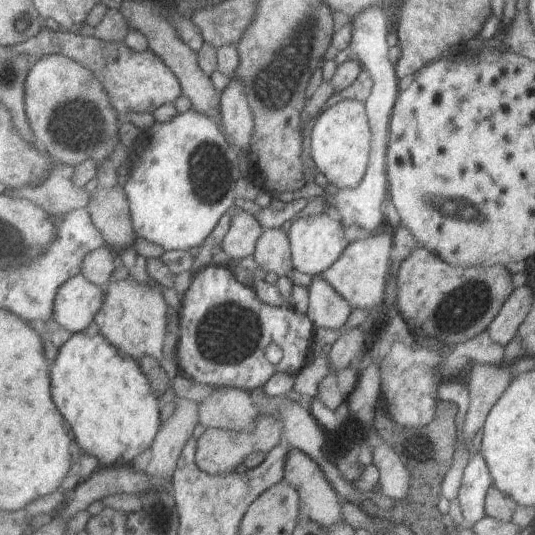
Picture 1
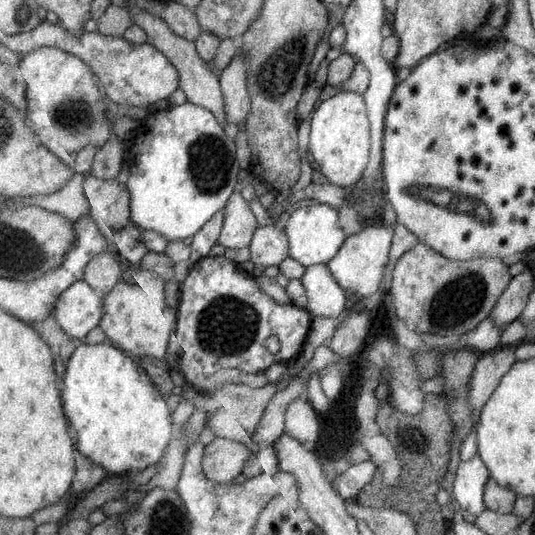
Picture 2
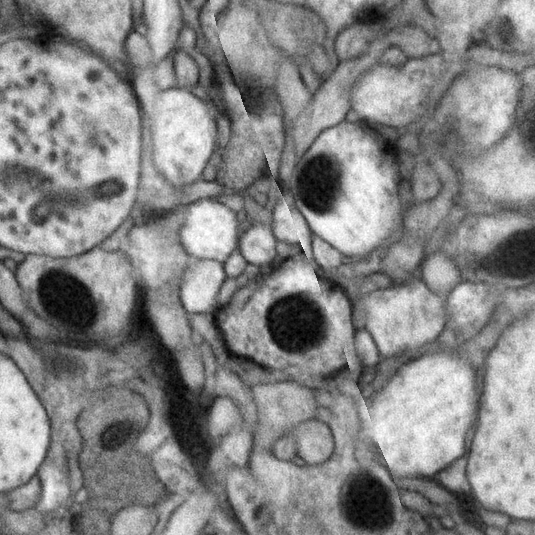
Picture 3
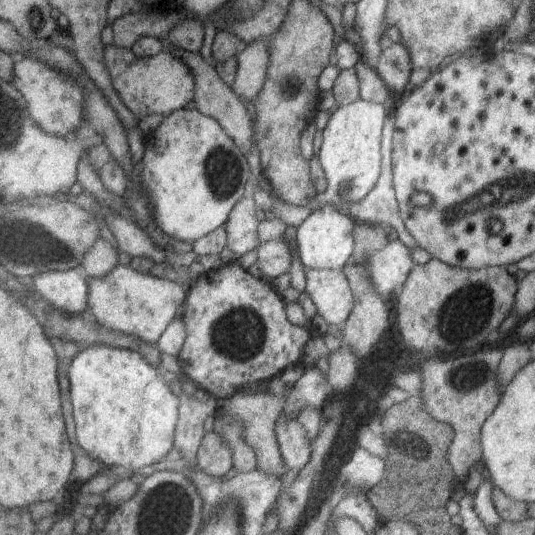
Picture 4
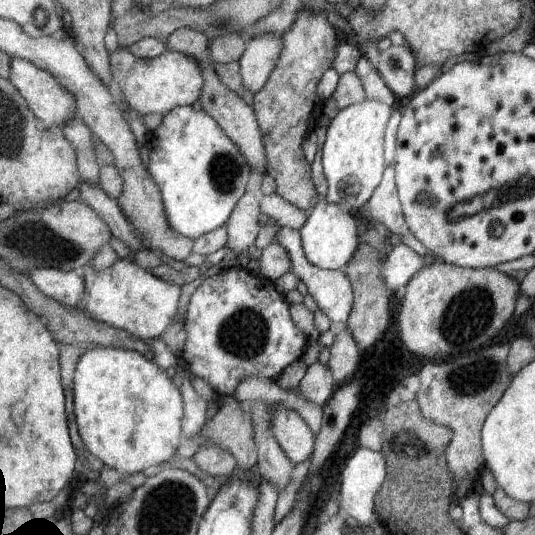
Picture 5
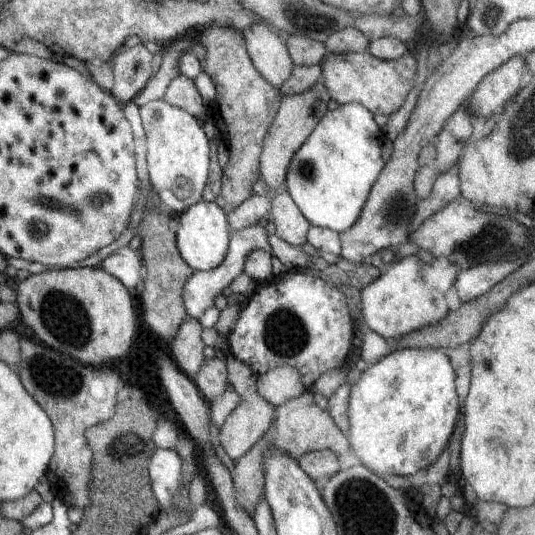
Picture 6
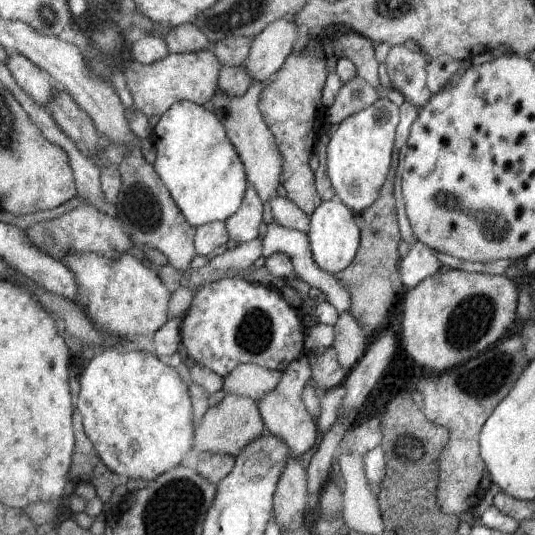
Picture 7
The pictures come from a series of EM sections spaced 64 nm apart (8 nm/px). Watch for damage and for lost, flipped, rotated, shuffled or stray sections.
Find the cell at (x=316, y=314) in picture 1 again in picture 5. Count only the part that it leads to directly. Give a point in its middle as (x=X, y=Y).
(x=331, y=289)

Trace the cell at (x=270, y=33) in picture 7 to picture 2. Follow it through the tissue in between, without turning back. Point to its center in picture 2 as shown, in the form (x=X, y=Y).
(x=232, y=80)

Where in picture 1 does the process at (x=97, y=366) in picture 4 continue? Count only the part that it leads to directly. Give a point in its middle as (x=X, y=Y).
(x=113, y=414)

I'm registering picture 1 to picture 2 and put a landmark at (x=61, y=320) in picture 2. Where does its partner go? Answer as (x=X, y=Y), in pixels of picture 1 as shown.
(x=56, y=312)

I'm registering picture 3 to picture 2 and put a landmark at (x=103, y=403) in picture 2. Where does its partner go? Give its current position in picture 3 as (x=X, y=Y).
(x=439, y=406)

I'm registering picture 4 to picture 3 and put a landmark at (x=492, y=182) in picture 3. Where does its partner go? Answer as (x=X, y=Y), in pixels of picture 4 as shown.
(x=45, y=171)

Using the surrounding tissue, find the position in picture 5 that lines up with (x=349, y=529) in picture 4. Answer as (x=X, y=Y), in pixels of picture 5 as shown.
(x=349, y=529)

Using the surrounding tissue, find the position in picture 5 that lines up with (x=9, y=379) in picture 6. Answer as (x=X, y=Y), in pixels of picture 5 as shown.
(x=525, y=379)

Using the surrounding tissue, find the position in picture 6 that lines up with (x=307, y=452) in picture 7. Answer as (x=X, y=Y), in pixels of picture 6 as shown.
(x=227, y=452)

